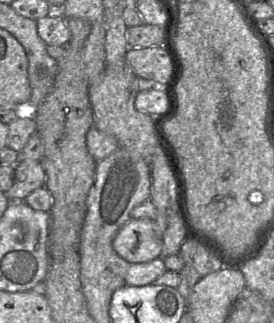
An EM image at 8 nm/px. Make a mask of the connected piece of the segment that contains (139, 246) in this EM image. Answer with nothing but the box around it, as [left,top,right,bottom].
[113,218,163,264]

